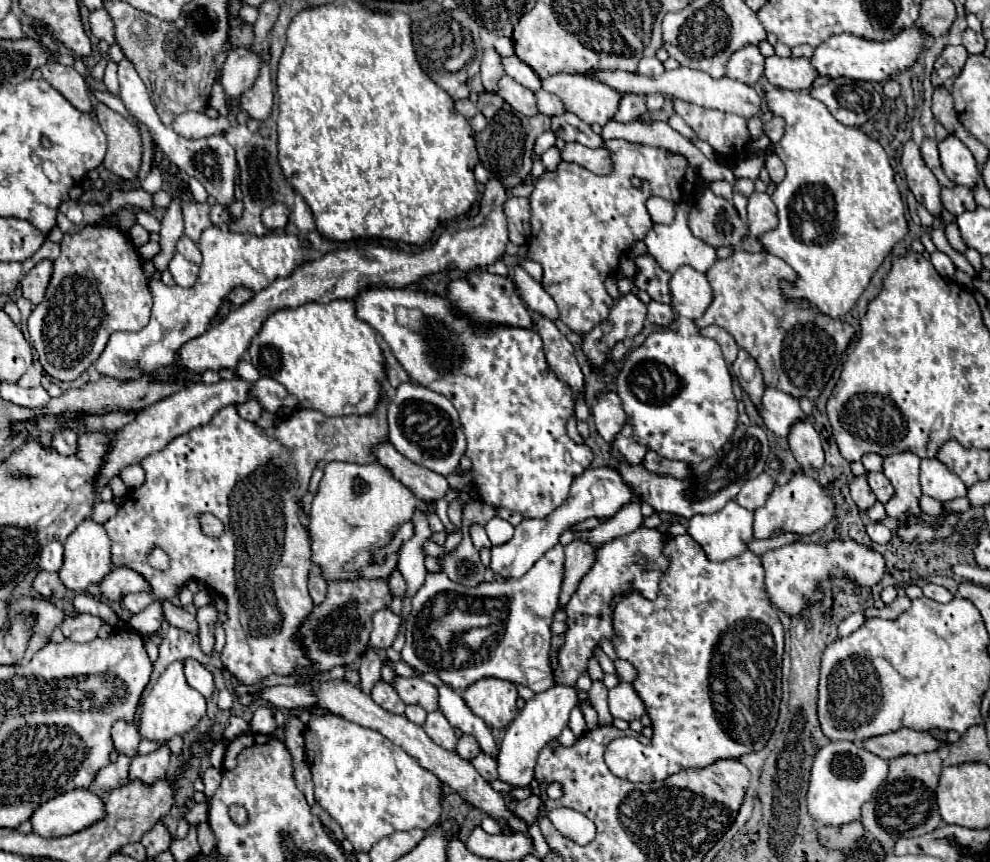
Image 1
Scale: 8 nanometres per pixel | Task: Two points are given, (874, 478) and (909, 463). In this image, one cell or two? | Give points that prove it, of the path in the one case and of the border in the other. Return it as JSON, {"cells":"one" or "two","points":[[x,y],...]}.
{"cells":"two","points":[[882,472],[885,474],[885,477],[887,477],[887,479],[891,481],[891,485],[893,485],[894,487],[894,497],[888,503],[884,504]]}

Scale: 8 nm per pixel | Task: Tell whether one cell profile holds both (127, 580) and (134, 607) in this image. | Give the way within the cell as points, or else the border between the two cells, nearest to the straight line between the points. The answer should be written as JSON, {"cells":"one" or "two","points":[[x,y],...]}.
{"cells":"two","points":[[122,602],[123,597],[125,597],[125,595],[128,595],[129,593],[149,592],[152,595]]}

